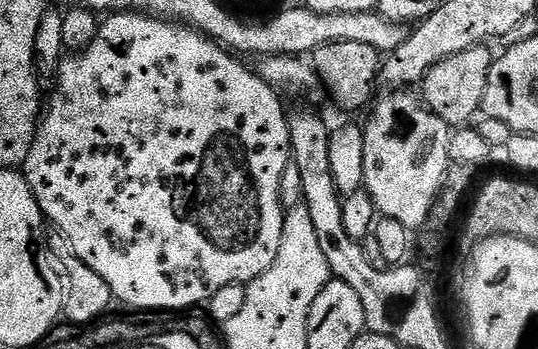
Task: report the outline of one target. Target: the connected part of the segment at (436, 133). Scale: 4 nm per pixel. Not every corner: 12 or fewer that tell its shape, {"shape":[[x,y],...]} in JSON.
{"shape":[[410,91],[364,121],[365,192],[417,231],[449,169],[452,126]]}

